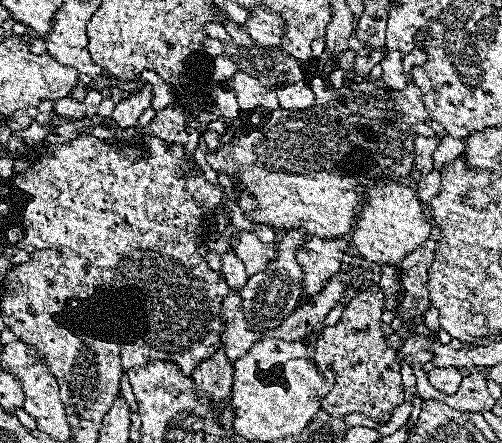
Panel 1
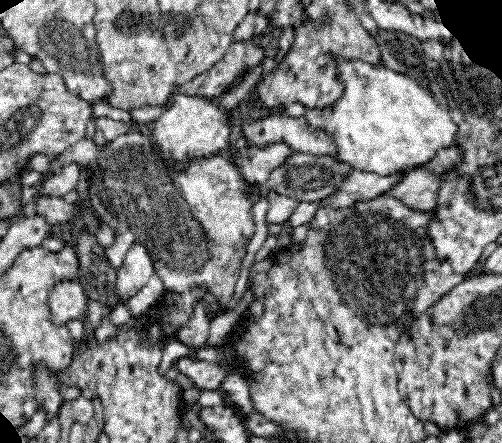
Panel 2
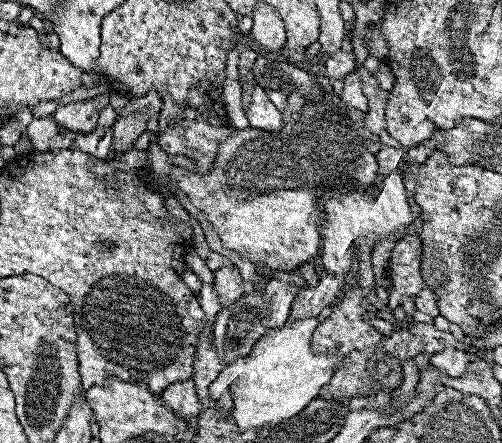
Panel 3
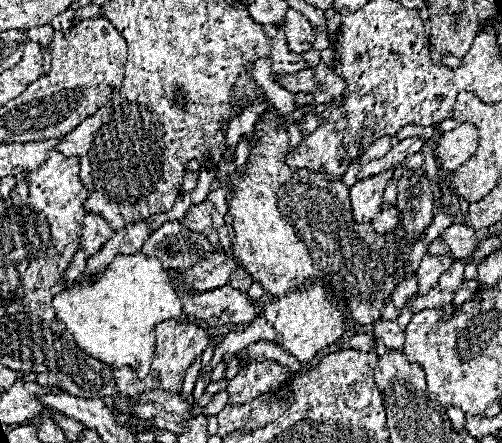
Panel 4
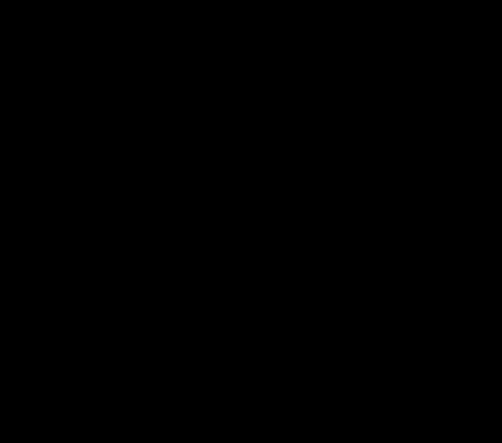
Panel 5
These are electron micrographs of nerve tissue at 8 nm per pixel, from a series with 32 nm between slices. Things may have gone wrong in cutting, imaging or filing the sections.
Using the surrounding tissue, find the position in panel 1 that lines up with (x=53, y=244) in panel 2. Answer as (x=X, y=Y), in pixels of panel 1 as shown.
(x=318, y=44)

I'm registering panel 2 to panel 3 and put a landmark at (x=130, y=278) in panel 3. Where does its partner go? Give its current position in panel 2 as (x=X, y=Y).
(x=336, y=285)

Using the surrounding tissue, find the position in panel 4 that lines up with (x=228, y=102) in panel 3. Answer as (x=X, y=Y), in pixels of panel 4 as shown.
(x=366, y=152)

